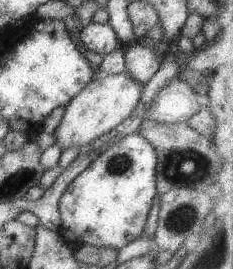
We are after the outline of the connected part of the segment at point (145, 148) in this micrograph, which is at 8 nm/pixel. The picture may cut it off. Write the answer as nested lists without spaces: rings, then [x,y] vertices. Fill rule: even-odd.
[[[131,133],[104,149],[80,174],[69,180],[57,208],[60,227],[56,233],[72,250],[81,246],[119,250],[144,228],[156,194],[156,154],[138,133]]]

